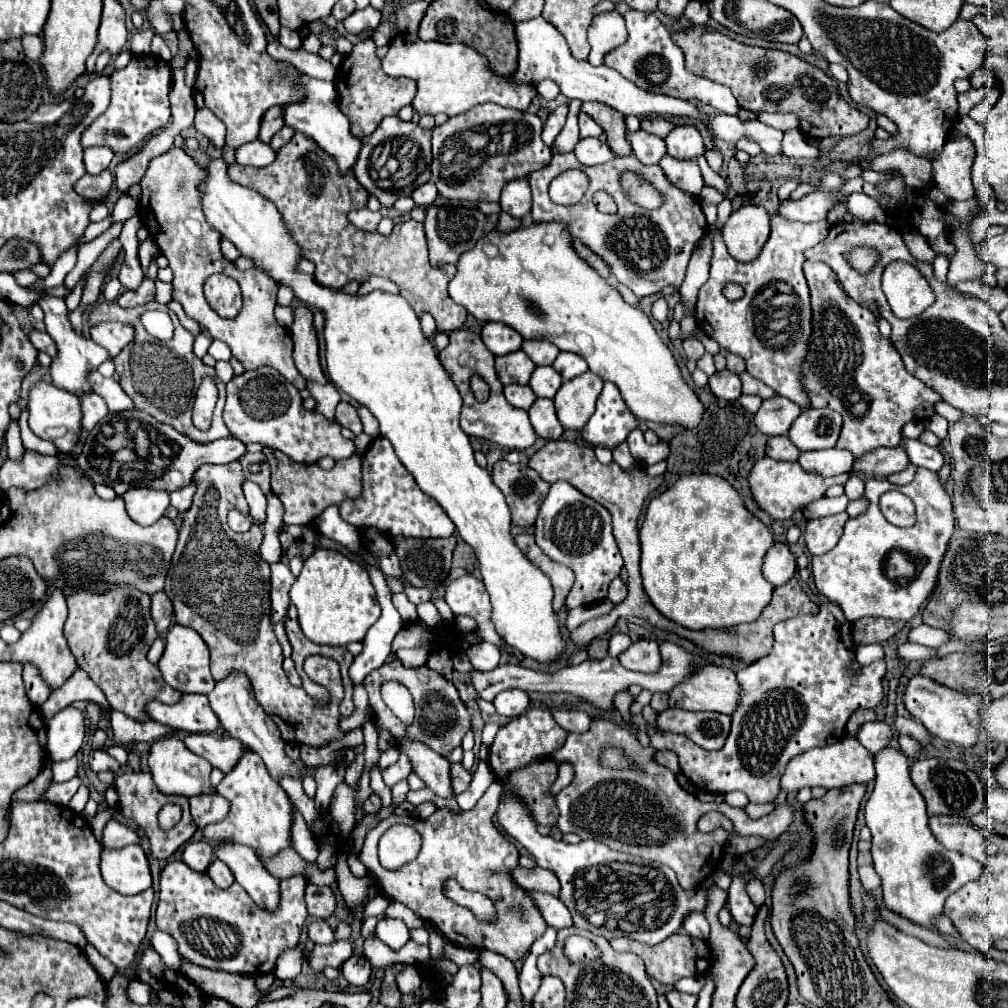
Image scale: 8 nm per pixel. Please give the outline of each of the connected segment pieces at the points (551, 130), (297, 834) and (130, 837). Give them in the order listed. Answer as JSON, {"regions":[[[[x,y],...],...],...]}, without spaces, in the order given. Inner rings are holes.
{"regions":[[[[558,107],[558,109],[554,109],[554,111],[550,113],[548,121],[544,123],[542,141],[544,141],[548,147],[552,147],[556,135],[558,135],[560,129],[564,127],[564,123],[566,123],[566,113],[568,113],[568,107]]],[[[294,809],[294,825],[292,825],[292,847],[306,859],[314,861],[318,857],[318,843],[314,841],[312,831],[304,823],[302,815]]],[[[110,819],[102,831],[102,845],[104,847],[126,847],[130,843],[140,843],[140,837],[136,835],[136,831],[116,819]]]]}

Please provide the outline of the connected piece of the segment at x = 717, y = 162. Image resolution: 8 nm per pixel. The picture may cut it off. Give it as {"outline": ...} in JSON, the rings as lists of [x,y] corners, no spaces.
{"outline":[[[717,149],[707,150],[705,152],[705,158],[712,169],[714,171],[720,171],[720,167],[722,167],[724,158],[720,151]]]}

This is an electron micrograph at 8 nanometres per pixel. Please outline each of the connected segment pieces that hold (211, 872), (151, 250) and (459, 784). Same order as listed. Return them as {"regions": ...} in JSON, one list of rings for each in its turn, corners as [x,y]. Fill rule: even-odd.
{"regions":[[[[214,859],[212,863],[210,863],[210,867],[208,867],[208,877],[216,883],[216,887],[220,887],[220,889],[226,889],[226,887],[230,887],[232,883],[234,883],[234,875],[232,875],[232,871],[226,867],[226,863],[222,863],[220,859]]],[[[148,237],[146,241],[142,241],[140,247],[138,247],[138,251],[140,251],[140,263],[142,265],[148,265],[148,259],[154,259],[154,255],[158,253],[158,247],[154,243],[154,237]]],[[[452,763],[450,773],[452,773],[452,787],[454,787],[454,793],[460,795],[462,791],[466,791],[466,787],[468,787],[472,775],[470,775],[460,763]]]]}

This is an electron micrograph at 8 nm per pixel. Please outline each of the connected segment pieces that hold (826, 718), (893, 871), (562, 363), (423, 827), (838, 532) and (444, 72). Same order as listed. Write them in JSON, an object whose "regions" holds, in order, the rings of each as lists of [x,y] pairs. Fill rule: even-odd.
{"regions":[[[[836,603],[820,605],[818,615],[802,615],[780,621],[774,627],[772,653],[746,665],[736,673],[742,685],[742,705],[732,715],[732,731],[726,739],[726,745],[720,751],[704,751],[688,737],[668,731],[658,731],[656,735],[652,735],[650,745],[656,751],[674,751],[678,755],[682,773],[698,791],[722,795],[730,791],[742,791],[746,793],[750,803],[774,803],[780,793],[782,771],[786,771],[786,763],[790,763],[790,759],[794,759],[802,751],[808,751],[812,747],[824,747],[826,743],[840,739],[844,735],[844,727],[852,711],[870,709],[882,701],[884,693],[880,681],[886,673],[885,660],[875,661],[870,667],[862,667],[862,673],[858,677],[850,677],[846,675],[844,667],[856,660],[855,649],[852,641],[852,623],[844,617]],[[734,741],[744,743],[740,743],[740,747],[734,751]]],[[[884,747],[884,751],[874,755],[876,785],[866,803],[866,825],[872,831],[872,859],[876,873],[882,877],[884,905],[892,913],[906,917],[908,921],[938,931],[934,921],[942,915],[944,901],[950,893],[968,881],[974,881],[982,873],[982,863],[974,857],[946,851],[928,829],[926,803],[918,787],[910,779],[910,761],[904,751],[894,747]],[[944,855],[950,863],[948,877],[936,877],[932,857]]],[[[560,353],[552,367],[564,377],[564,381],[574,379],[574,377],[578,377],[578,375],[588,371],[586,361],[580,355],[576,355],[576,353]]],[[[494,781],[488,787],[488,791],[478,799],[476,807],[470,811],[452,811],[448,807],[440,807],[426,819],[418,819],[412,815],[388,817],[368,833],[366,843],[358,853],[358,859],[376,879],[386,899],[404,903],[424,921],[436,925],[448,937],[448,941],[456,945],[468,945],[474,949],[490,949],[512,961],[518,961],[528,953],[530,945],[544,935],[548,925],[542,919],[538,907],[534,907],[534,899],[530,899],[528,891],[524,891],[514,883],[514,879],[510,879],[510,869],[520,865],[520,853],[516,845],[492,823],[500,793],[502,785]],[[394,823],[408,823],[414,829],[418,829],[418,833],[422,835],[422,849],[418,859],[406,863],[398,871],[388,871],[378,863],[376,847],[382,833]],[[388,873],[394,873],[394,879],[388,879]],[[448,879],[456,879],[458,885],[468,891],[484,893],[494,903],[496,917],[492,921],[480,921],[472,917],[472,911],[454,905],[454,901],[444,895],[444,883]]],[[[838,513],[838,515],[828,515],[808,521],[804,531],[808,551],[812,555],[828,553],[840,541],[846,521],[848,521],[848,513]]],[[[398,33],[390,41],[390,51],[382,59],[382,69],[392,77],[410,77],[416,81],[418,91],[412,101],[412,107],[420,115],[446,113],[448,117],[454,117],[470,111],[474,105],[482,105],[488,101],[498,103],[502,107],[526,111],[526,107],[536,95],[534,87],[514,85],[508,77],[494,75],[488,69],[488,61],[472,47],[466,47],[464,43],[422,41],[418,35],[412,33]]]]}

